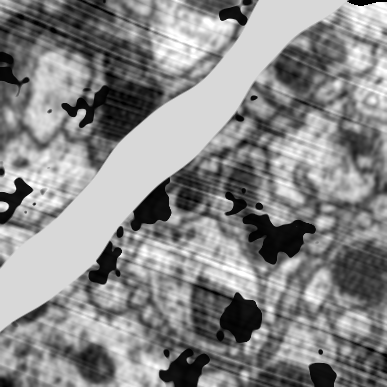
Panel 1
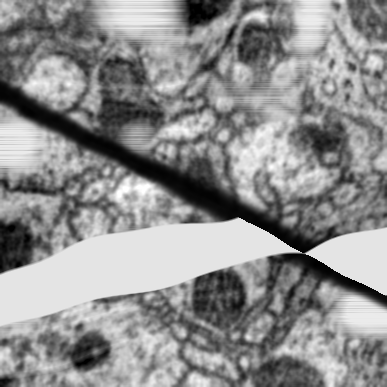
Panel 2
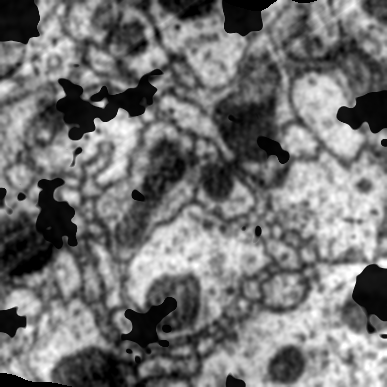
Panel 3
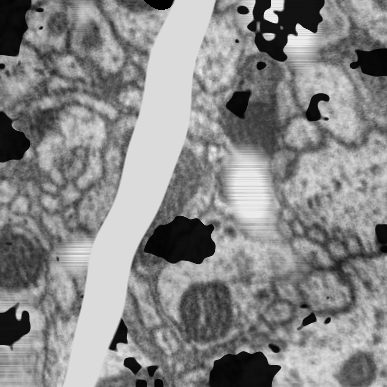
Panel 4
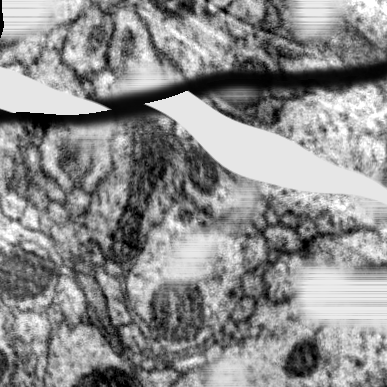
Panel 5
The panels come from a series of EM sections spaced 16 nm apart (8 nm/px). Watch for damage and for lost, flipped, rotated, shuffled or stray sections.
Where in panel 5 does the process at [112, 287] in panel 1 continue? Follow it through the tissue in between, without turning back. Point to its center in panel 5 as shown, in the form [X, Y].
[288, 276]

